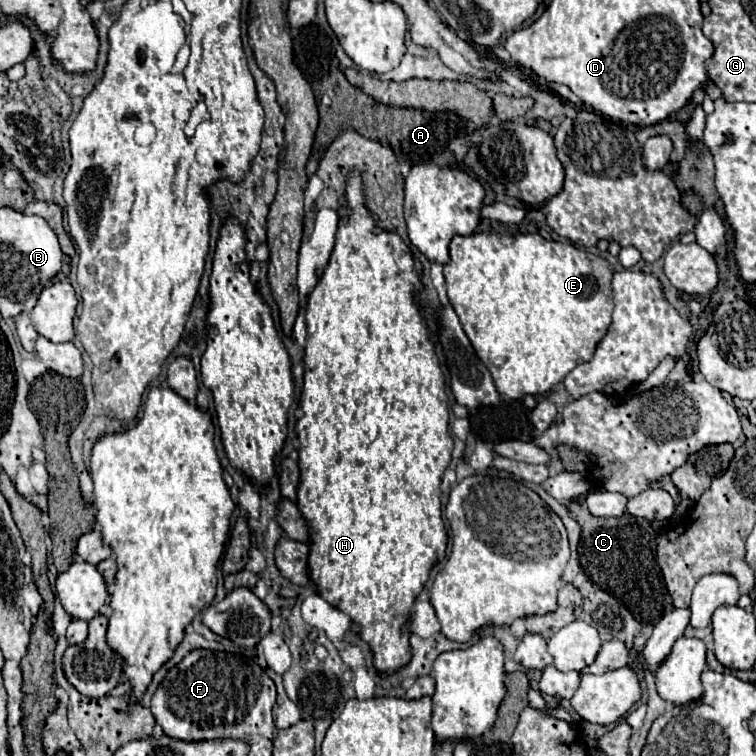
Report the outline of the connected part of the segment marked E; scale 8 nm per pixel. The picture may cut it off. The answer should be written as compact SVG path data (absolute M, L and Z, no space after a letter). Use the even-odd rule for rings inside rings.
M478 232L454 236L444 278L448 300L478 358L490 370L496 390L512 400L522 400L528 394L542 396L580 362L588 362L612 320L612 270L608 262L574 244L544 240L540 234Z

